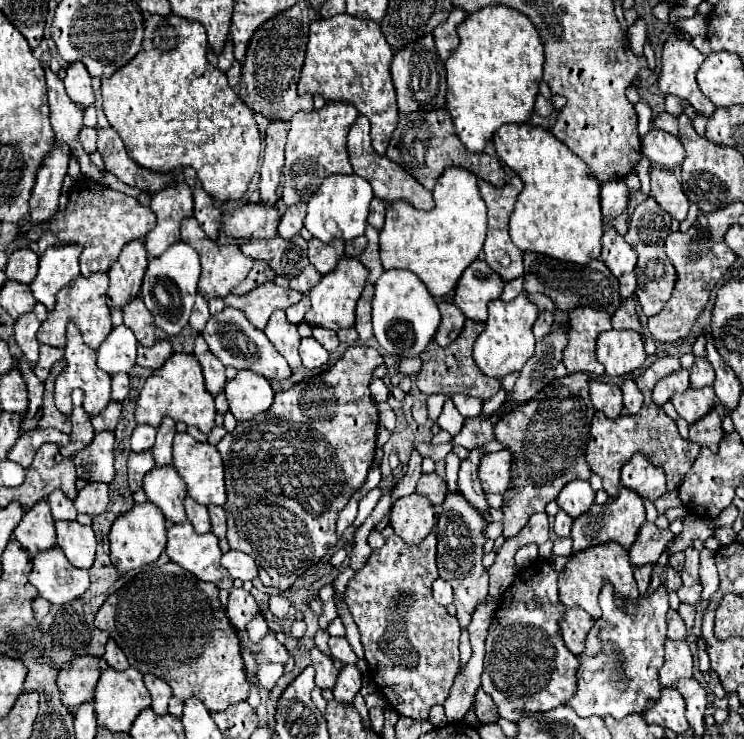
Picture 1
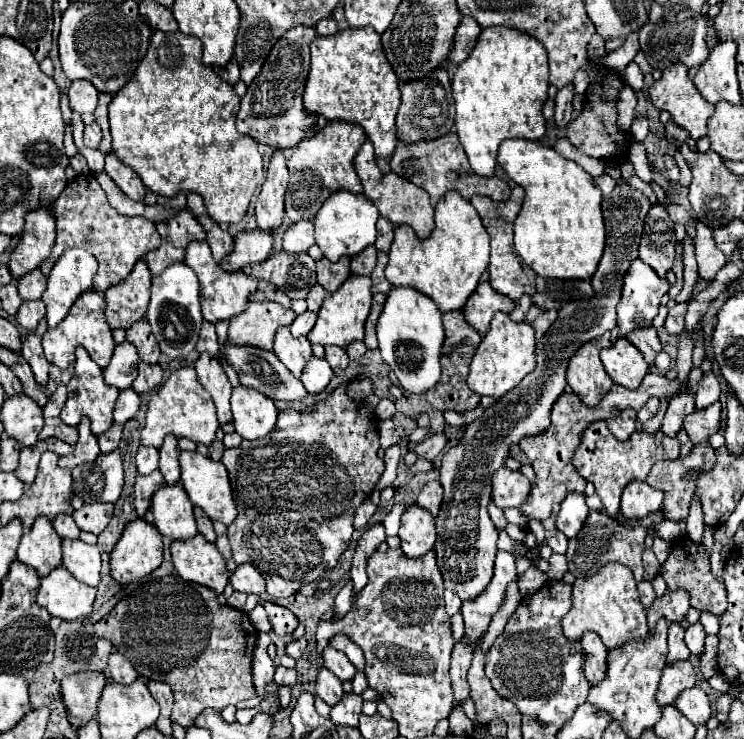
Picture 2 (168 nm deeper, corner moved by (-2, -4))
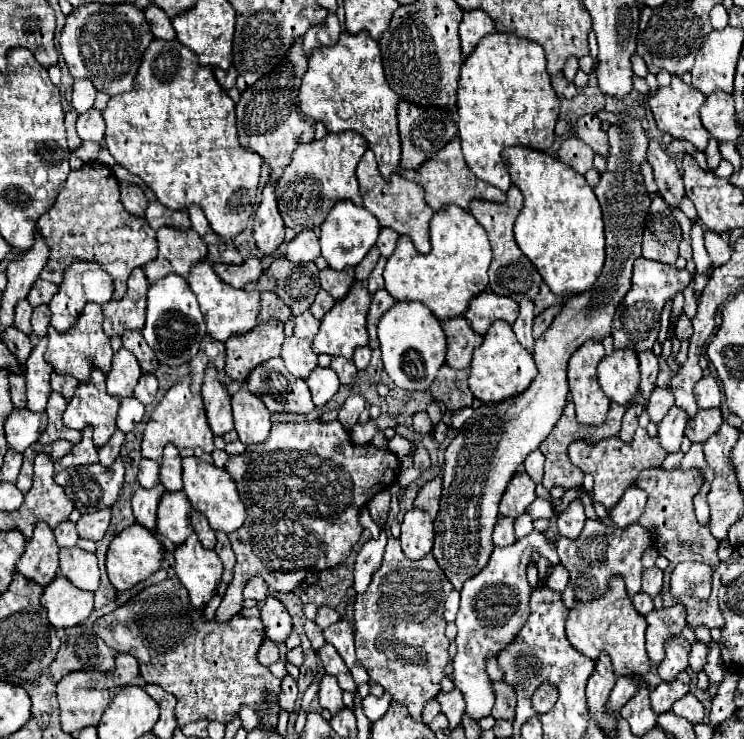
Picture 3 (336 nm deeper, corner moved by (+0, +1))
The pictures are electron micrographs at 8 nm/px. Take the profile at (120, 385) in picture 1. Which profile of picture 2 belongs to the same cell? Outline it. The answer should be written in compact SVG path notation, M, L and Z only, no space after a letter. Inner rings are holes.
M131 387L125 391L119 391L117 403L115 403L115 423L125 425L125 421L135 417L137 409L139 409L139 395Z

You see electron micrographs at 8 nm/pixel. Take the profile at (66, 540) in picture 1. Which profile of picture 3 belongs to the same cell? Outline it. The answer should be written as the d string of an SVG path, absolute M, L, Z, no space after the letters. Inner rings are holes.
M67 548L59 554L59 572L77 588L95 592L99 588L97 556L81 548Z

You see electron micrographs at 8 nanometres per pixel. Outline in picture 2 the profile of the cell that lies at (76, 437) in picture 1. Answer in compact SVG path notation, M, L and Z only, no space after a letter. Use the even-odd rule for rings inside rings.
M81 419L77 429L79 429L79 441L73 445L73 453L59 459L59 467L73 469L81 463L91 463L97 457L97 453L101 453L97 445L97 437L91 433L89 419Z

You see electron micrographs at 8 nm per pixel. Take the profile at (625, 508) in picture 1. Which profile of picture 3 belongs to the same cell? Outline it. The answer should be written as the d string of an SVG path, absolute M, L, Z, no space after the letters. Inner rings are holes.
M587 520L579 538L559 538L557 554L569 572L569 582L575 590L575 600L589 602L609 590L609 578L621 576L627 586L629 598L641 590L641 554L651 546L651 538L641 524L629 528L609 528L601 520Z

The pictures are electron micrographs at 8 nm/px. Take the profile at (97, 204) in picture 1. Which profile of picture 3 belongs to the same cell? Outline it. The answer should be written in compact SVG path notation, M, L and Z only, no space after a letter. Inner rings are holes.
M87 162L79 170L71 170L55 206L39 218L37 230L49 246L49 260L41 272L43 280L59 286L63 270L71 266L73 260L91 260L113 278L115 300L127 292L127 278L133 268L141 268L157 256L155 230L143 218L123 208L119 200L119 180L113 170L101 162Z

